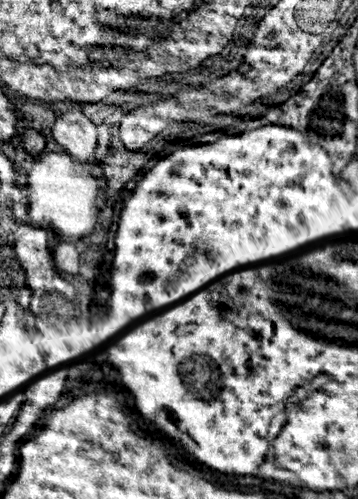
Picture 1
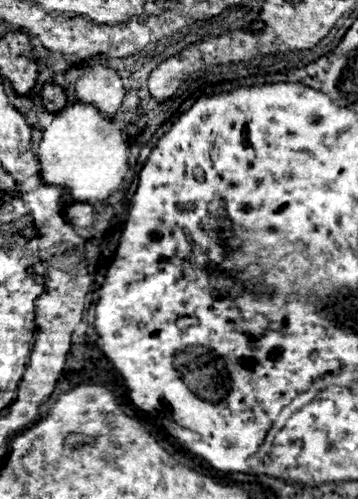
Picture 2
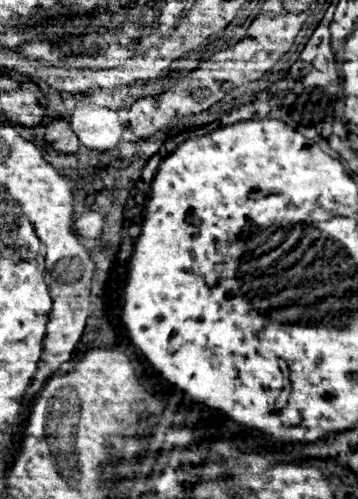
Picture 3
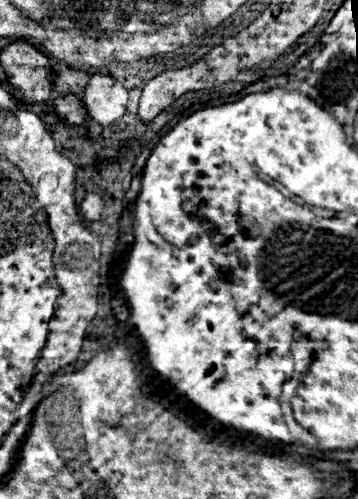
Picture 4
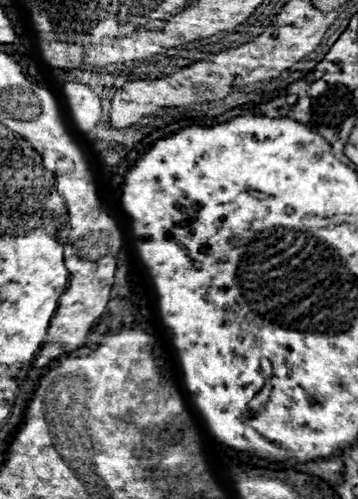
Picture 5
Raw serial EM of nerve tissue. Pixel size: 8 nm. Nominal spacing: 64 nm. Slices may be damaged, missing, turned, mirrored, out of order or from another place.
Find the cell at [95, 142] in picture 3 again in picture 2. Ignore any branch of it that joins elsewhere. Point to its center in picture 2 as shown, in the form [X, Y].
[102, 87]

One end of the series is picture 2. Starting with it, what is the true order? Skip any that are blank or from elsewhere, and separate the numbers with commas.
2, 1, 4, 5, 3

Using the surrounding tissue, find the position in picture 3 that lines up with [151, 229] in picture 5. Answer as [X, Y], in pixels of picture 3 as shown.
[163, 234]

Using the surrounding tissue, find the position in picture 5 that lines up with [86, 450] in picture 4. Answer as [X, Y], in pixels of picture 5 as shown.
[90, 448]

